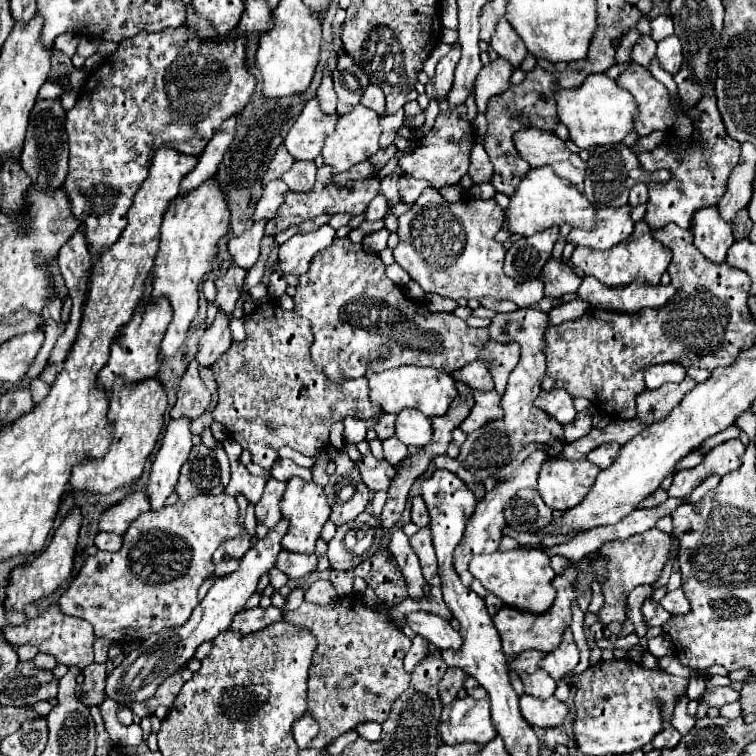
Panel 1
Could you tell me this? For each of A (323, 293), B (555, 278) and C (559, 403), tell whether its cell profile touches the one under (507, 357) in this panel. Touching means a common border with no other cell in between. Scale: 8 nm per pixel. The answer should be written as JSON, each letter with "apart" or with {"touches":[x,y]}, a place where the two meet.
{"A":{"touches":[480,348]},"B":"apart","C":"apart"}

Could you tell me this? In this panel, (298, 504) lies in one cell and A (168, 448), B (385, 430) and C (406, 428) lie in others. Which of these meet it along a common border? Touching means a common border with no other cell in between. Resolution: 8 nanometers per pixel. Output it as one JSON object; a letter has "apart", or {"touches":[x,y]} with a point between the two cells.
{"A":"apart","B":"apart","C":"apart"}

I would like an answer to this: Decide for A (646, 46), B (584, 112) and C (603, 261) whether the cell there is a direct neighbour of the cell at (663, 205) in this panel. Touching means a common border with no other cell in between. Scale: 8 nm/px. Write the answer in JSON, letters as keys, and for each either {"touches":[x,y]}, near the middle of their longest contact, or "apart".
{"A":{"touches":[639,63]},"B":{"touches":[632,97]},"C":{"touches":[647,225]}}

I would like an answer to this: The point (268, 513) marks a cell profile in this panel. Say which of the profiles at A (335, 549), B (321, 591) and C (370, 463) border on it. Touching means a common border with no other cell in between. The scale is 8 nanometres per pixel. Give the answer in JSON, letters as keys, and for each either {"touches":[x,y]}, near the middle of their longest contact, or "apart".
{"A":"apart","B":"apart","C":"apart"}

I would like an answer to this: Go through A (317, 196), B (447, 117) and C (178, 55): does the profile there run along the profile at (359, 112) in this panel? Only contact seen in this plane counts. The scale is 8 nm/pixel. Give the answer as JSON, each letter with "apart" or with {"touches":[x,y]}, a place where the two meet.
{"A":{"touches":[330,167]},"B":"apart","C":"apart"}

